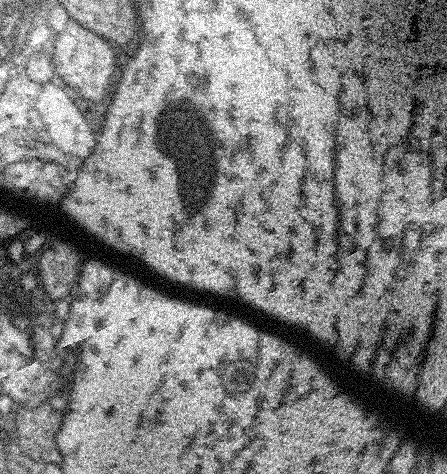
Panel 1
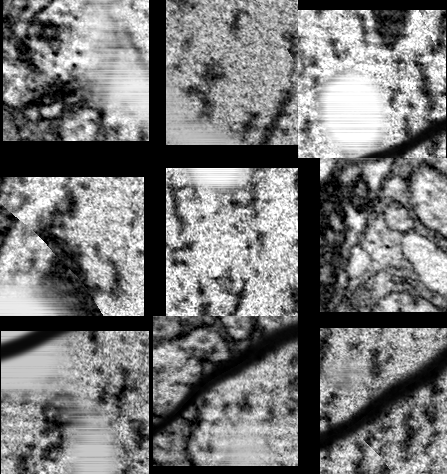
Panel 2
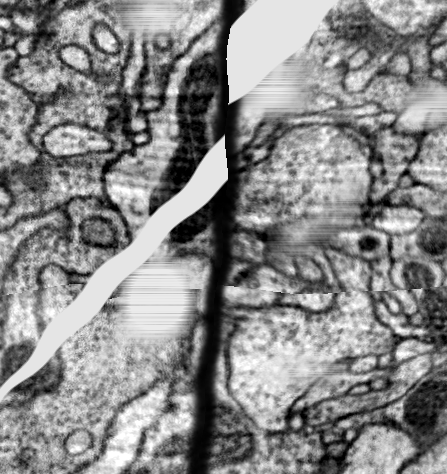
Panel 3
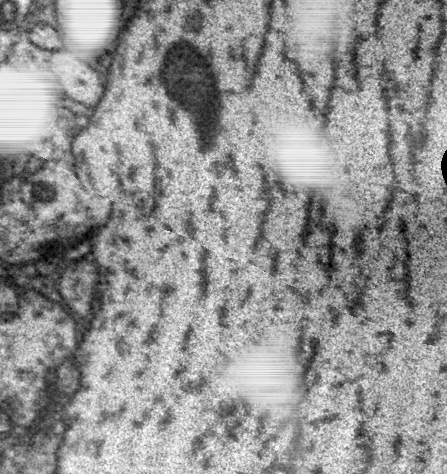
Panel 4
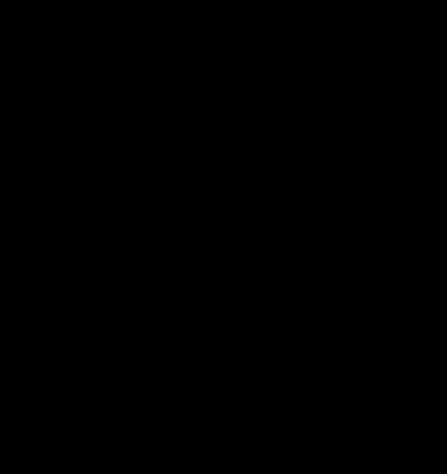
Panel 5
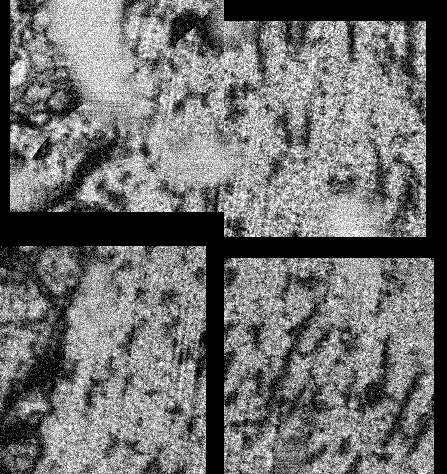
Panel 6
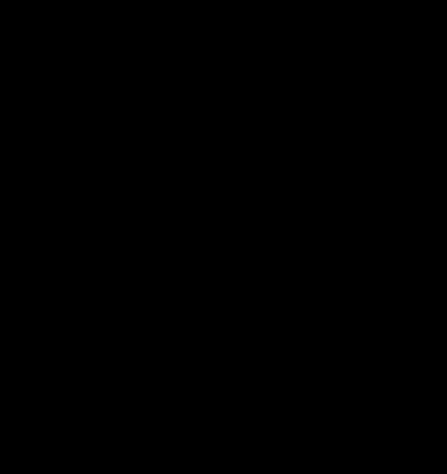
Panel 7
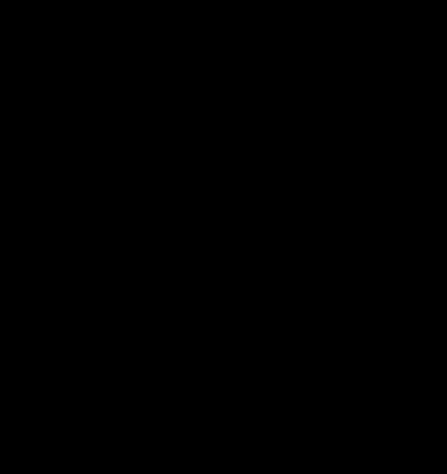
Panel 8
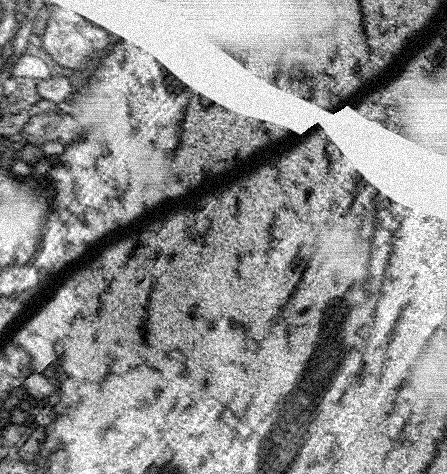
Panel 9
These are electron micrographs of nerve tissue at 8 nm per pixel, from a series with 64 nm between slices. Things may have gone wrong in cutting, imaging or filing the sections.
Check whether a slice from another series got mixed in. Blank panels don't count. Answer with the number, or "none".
3

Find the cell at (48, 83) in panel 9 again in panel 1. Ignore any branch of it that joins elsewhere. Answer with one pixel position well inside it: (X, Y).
(38, 68)

